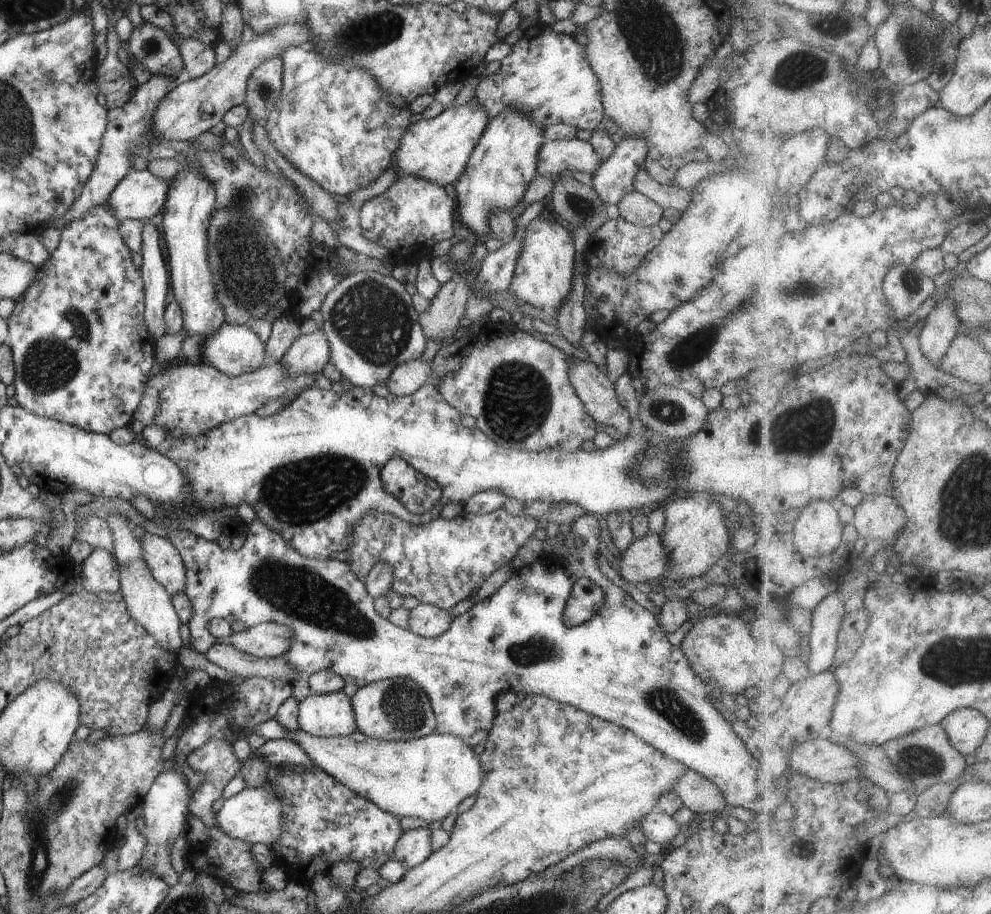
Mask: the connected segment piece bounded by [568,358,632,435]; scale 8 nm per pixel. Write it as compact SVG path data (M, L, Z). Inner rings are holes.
M575 358L572 366L570 366L568 375L576 395L582 400L582 404L588 410L588 414L592 416L597 424L610 426L625 435L630 432L632 421L629 418L626 408L618 401L614 383L606 377L605 372L598 370L598 366L594 366L592 362Z

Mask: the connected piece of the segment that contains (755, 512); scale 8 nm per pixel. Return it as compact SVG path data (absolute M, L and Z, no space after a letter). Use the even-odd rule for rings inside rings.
M858 352L850 357L837 356L831 364L820 366L810 373L795 374L781 383L783 396L778 404L763 403L761 399L747 396L738 410L718 408L709 411L702 430L696 435L678 441L668 439L660 448L650 446L634 466L634 476L650 483L680 474L678 490L693 495L707 493L738 500L741 510L750 520L772 514L772 518L787 522L790 514L800 513L814 500L837 502L846 488L858 488L866 495L894 497L893 471L909 443L913 413L900 398L901 384L886 372L884 361L872 354Z

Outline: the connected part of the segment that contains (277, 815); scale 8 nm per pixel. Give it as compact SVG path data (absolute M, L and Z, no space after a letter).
M260 786L260 788L245 788L236 796L232 796L224 802L224 806L216 812L218 826L231 838L236 838L254 845L262 843L268 847L276 844L276 840L282 834L282 800L276 793L276 788L271 786Z

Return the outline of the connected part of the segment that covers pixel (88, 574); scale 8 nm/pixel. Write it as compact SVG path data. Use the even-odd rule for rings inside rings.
M94 549L81 565L81 575L77 578L81 588L96 595L101 592L113 594L121 590L120 568L108 550Z

